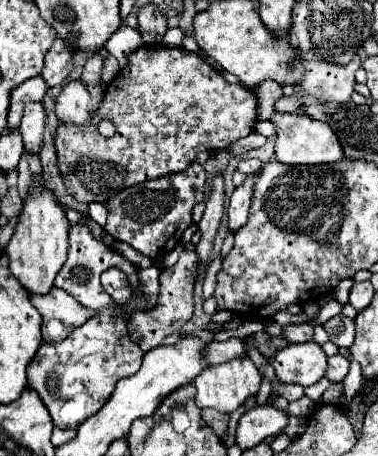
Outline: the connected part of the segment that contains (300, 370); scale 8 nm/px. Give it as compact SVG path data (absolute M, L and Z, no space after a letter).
M315 341L291 343L273 357L273 369L279 381L307 387L325 375L327 355Z

